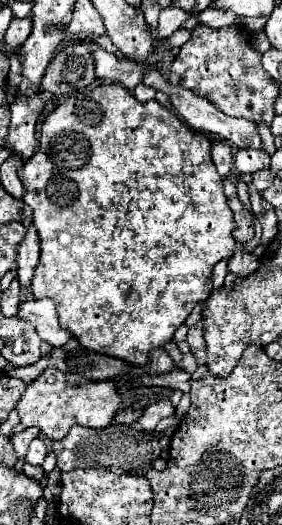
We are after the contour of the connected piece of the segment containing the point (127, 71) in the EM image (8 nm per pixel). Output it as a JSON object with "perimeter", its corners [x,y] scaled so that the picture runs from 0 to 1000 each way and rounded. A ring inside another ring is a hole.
{"perimeter":[[[326,82],[326,109],[348,150],[390,150],[404,158],[440,162],[454,173],[475,173],[475,166],[511,150],[518,139],[511,124],[475,120],[454,109],[418,109],[362,93],[348,82]]]}

